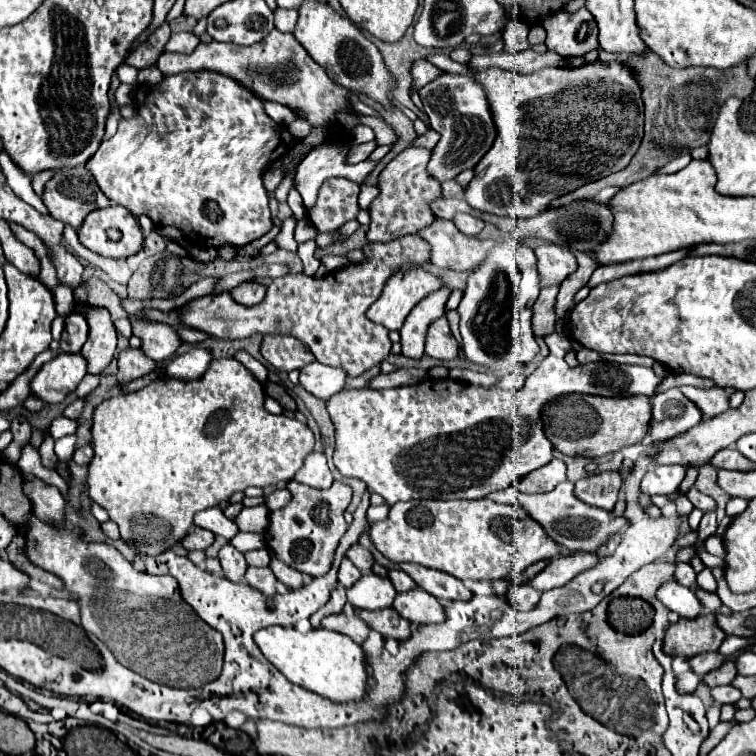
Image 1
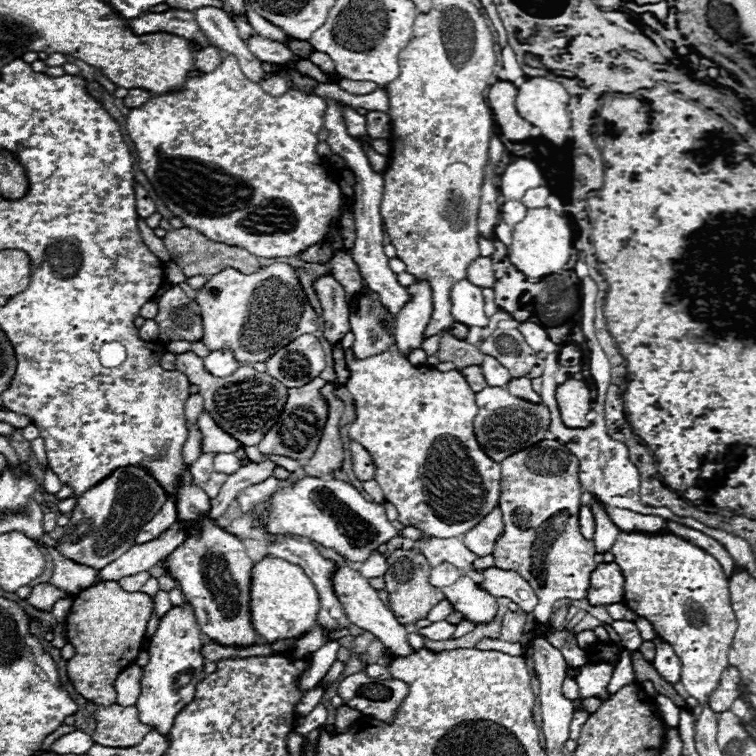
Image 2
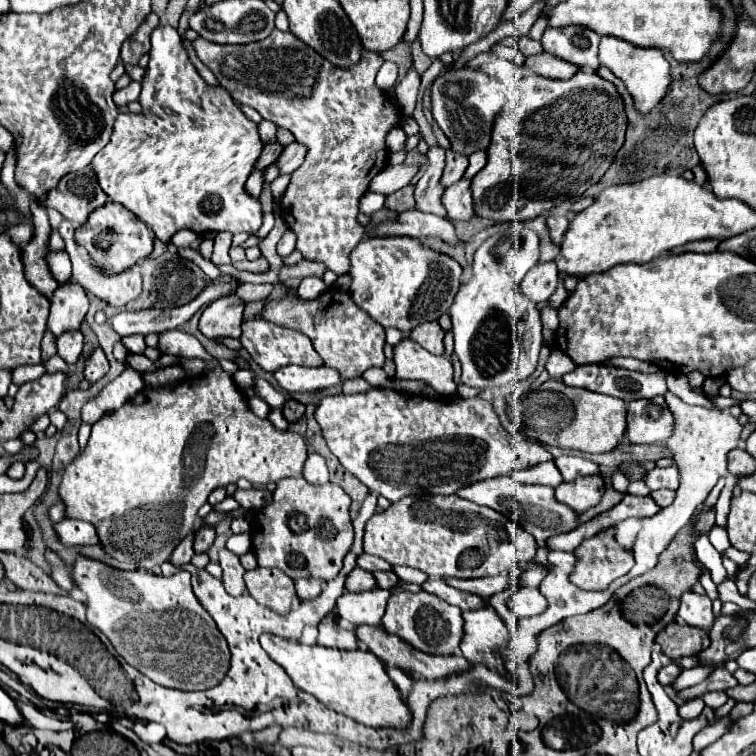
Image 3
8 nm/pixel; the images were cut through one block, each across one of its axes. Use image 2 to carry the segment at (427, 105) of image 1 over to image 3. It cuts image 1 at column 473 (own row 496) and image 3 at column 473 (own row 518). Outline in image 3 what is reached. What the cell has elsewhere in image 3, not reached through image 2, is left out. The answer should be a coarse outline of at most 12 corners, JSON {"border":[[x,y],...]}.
{"border":[[452,68],[432,84],[432,116],[450,148],[488,148],[502,82]]}

